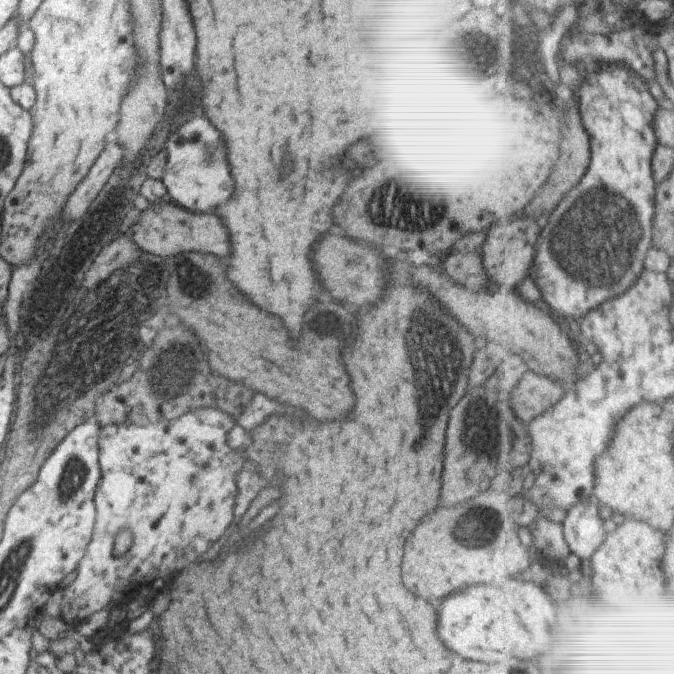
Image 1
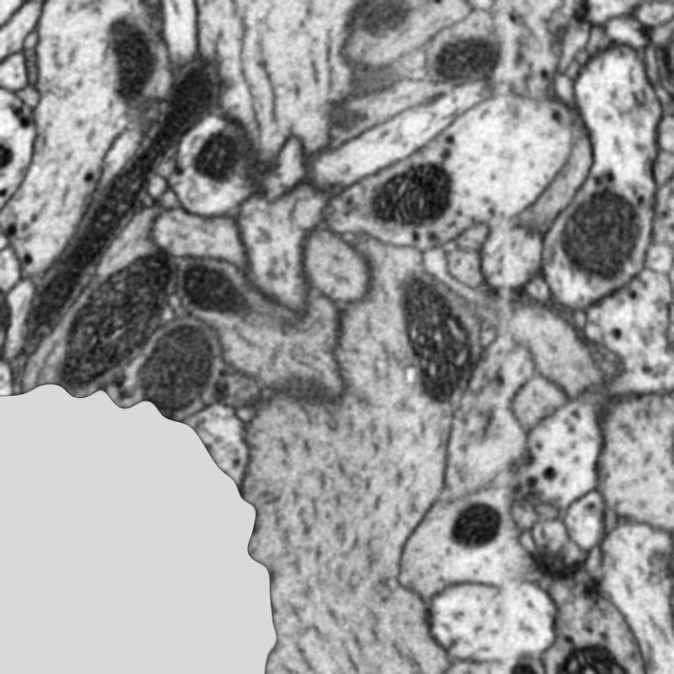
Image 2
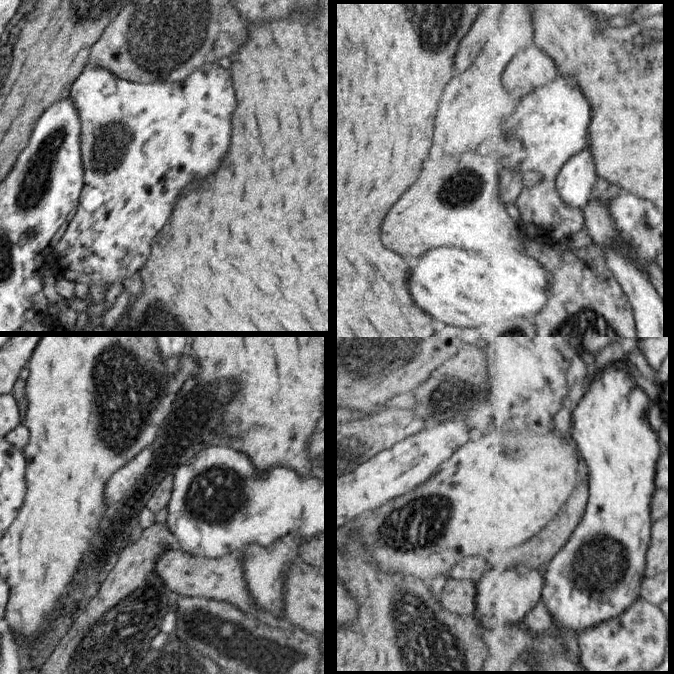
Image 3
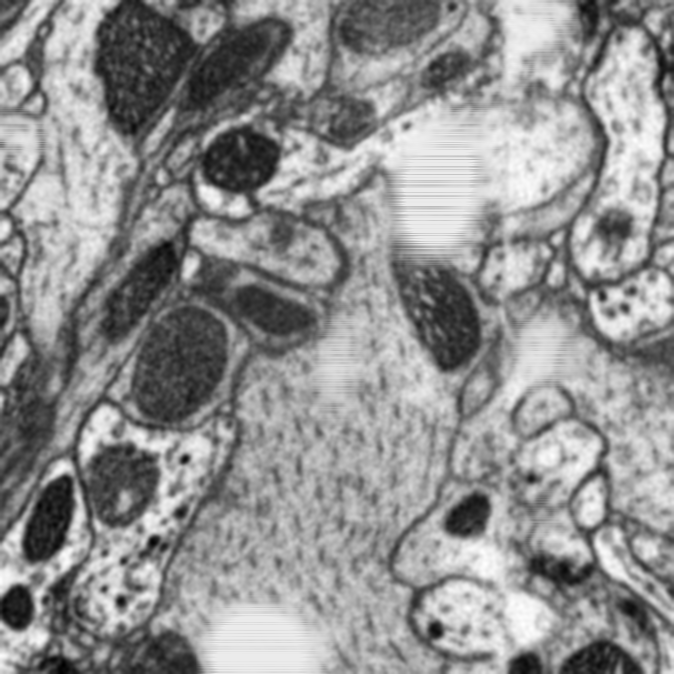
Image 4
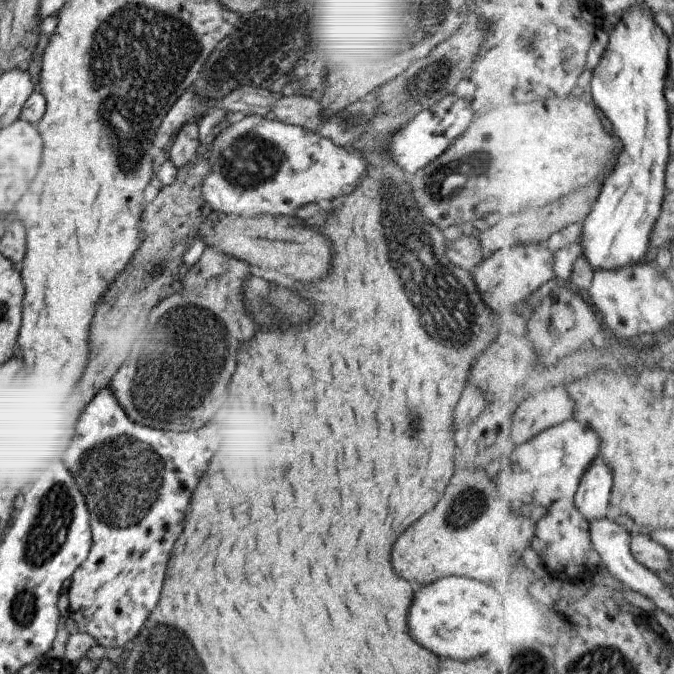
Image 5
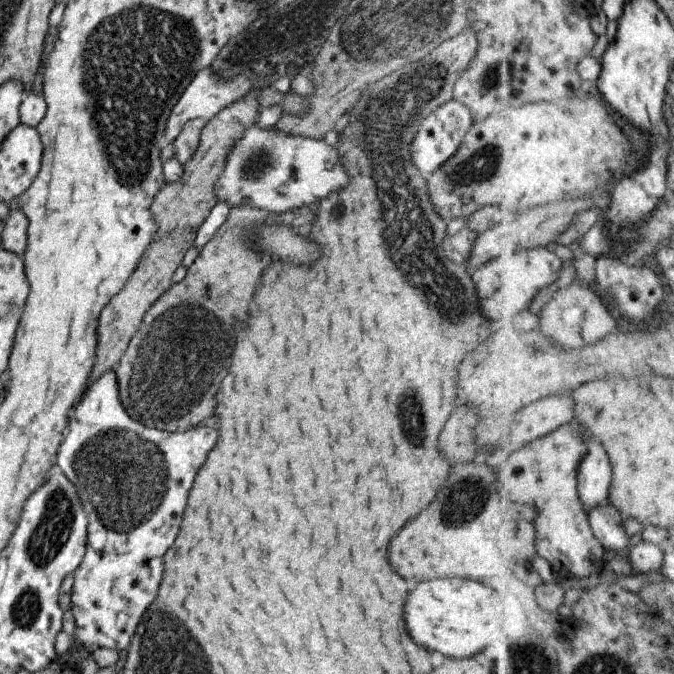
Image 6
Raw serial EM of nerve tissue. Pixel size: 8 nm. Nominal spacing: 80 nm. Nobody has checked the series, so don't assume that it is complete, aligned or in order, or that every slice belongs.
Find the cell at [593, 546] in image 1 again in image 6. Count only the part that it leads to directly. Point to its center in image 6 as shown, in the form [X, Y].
[596, 472]

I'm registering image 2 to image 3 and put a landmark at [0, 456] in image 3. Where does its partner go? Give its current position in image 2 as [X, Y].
[13, 119]

